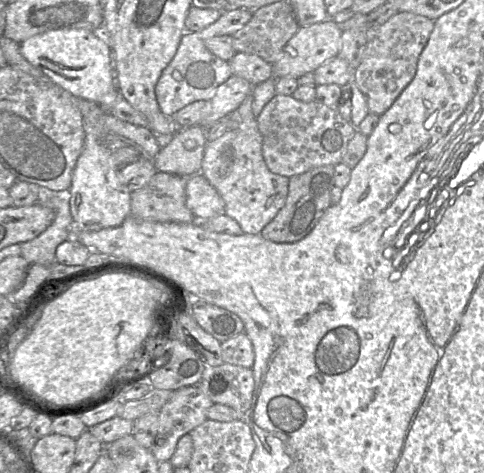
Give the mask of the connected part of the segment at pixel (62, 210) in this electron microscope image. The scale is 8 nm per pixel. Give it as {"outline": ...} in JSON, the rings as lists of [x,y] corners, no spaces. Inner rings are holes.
{"outline":[[[38,186],[38,202],[54,210],[51,225],[30,241],[20,243],[21,256],[29,264],[49,267],[56,262],[56,248],[65,240],[76,240],[76,229],[70,213],[69,190],[52,191]]]}

